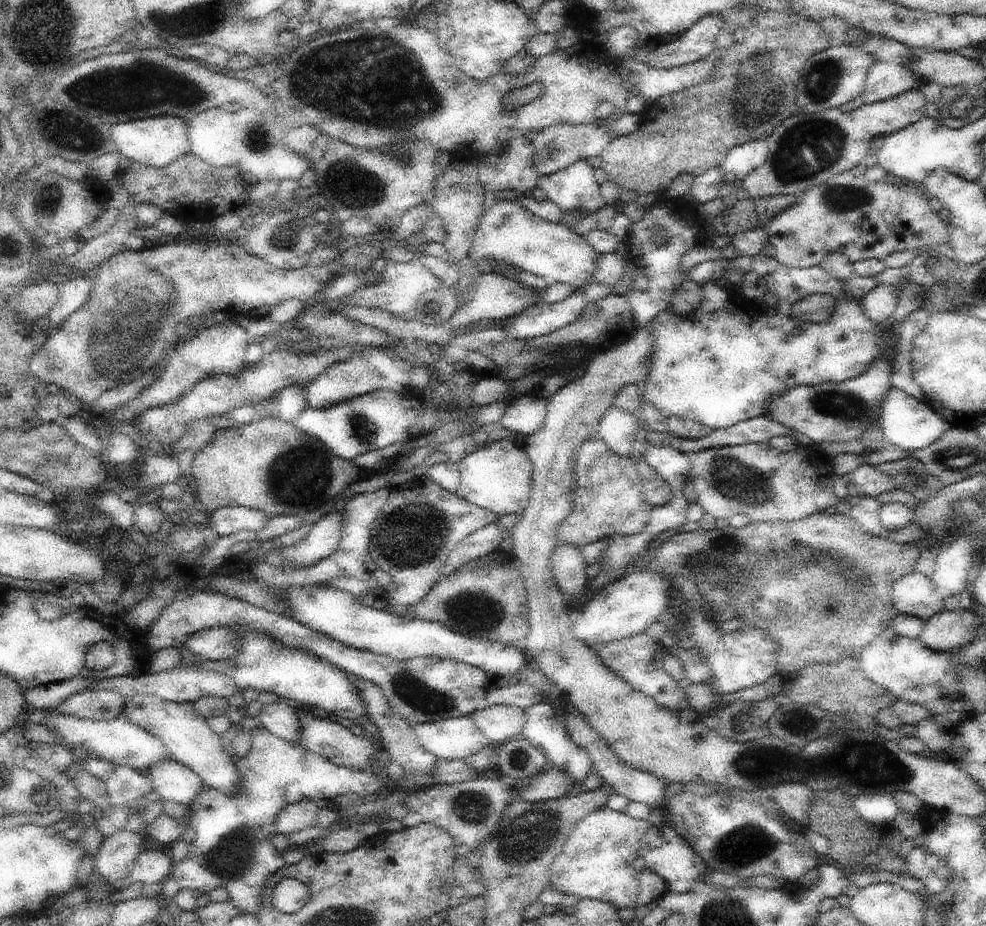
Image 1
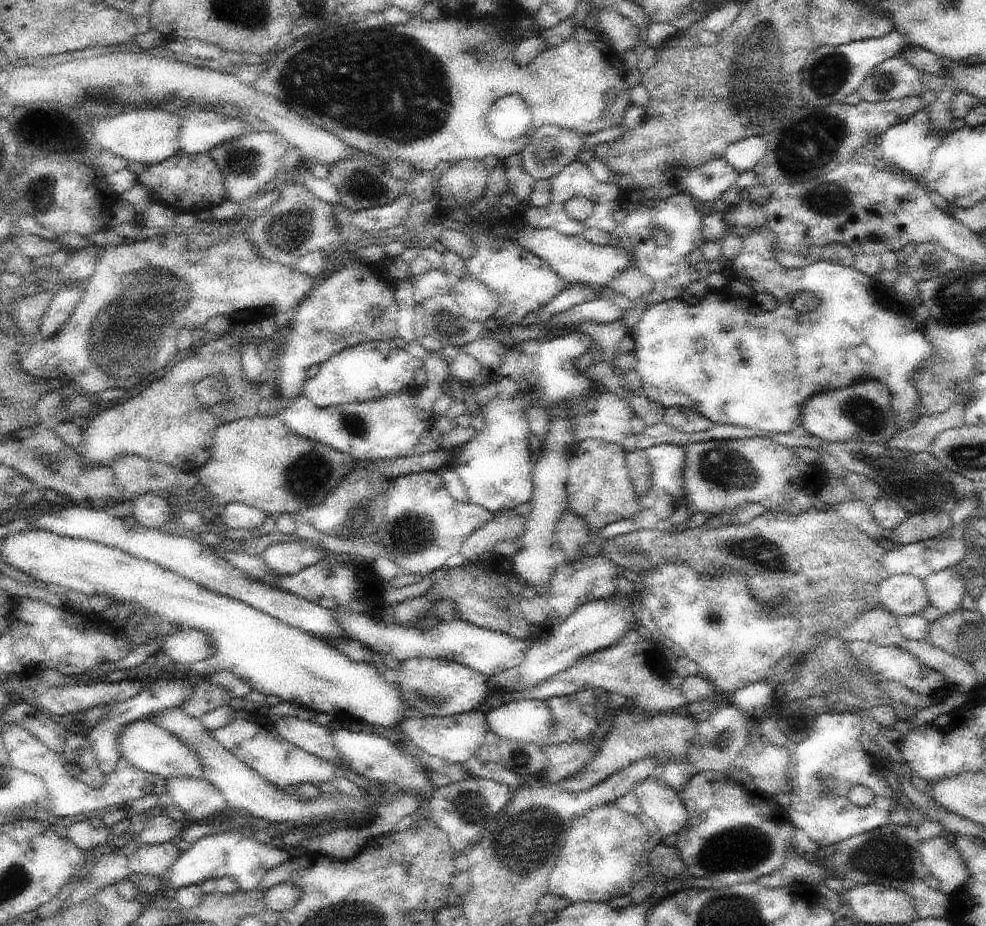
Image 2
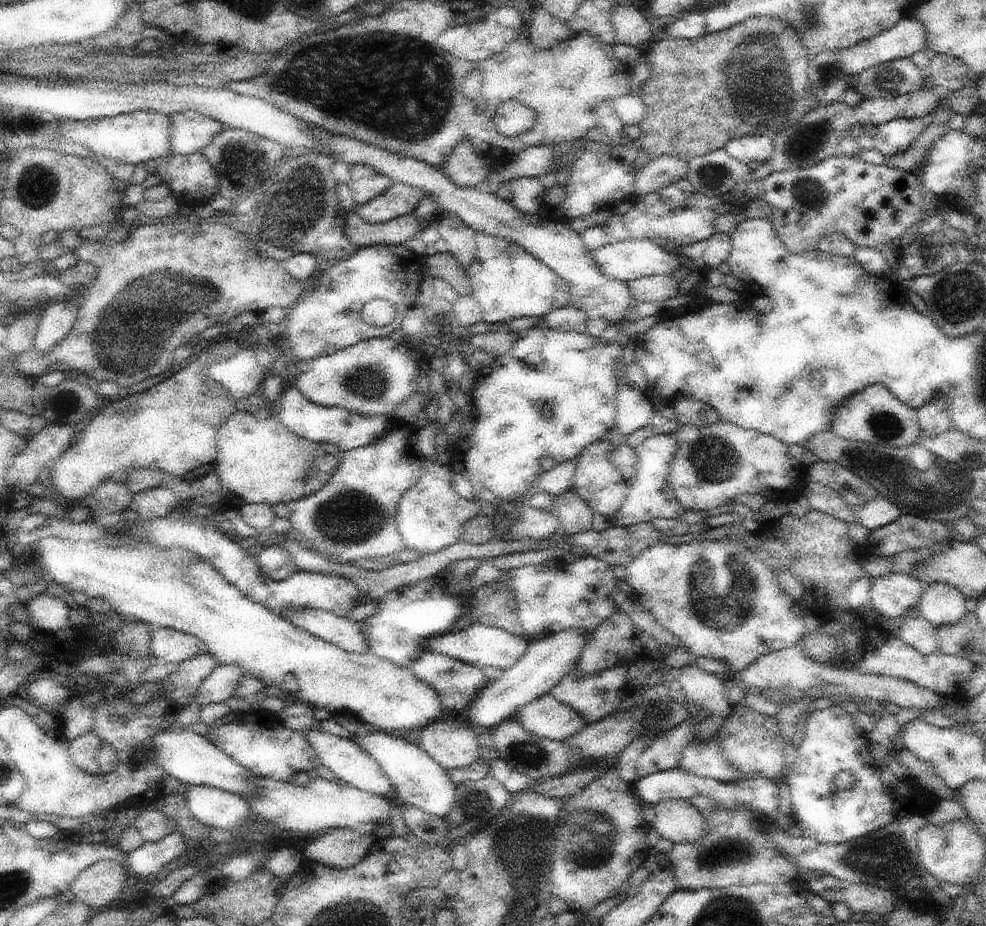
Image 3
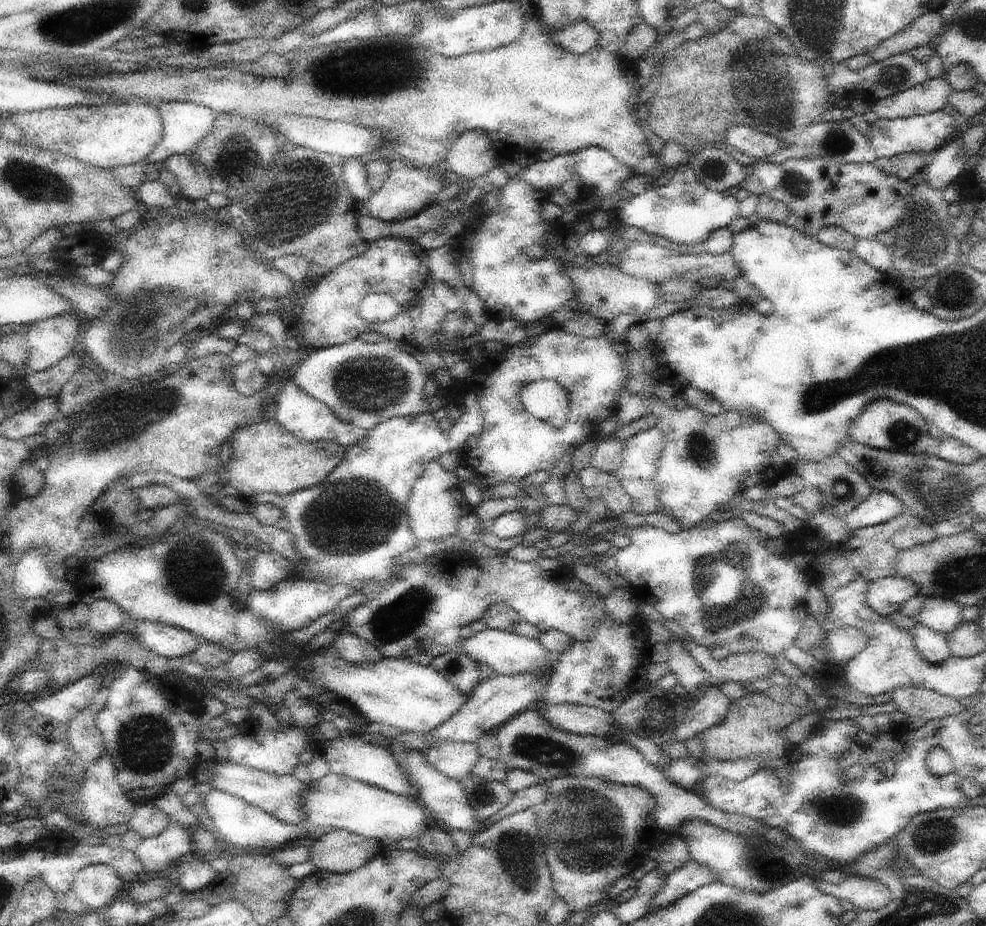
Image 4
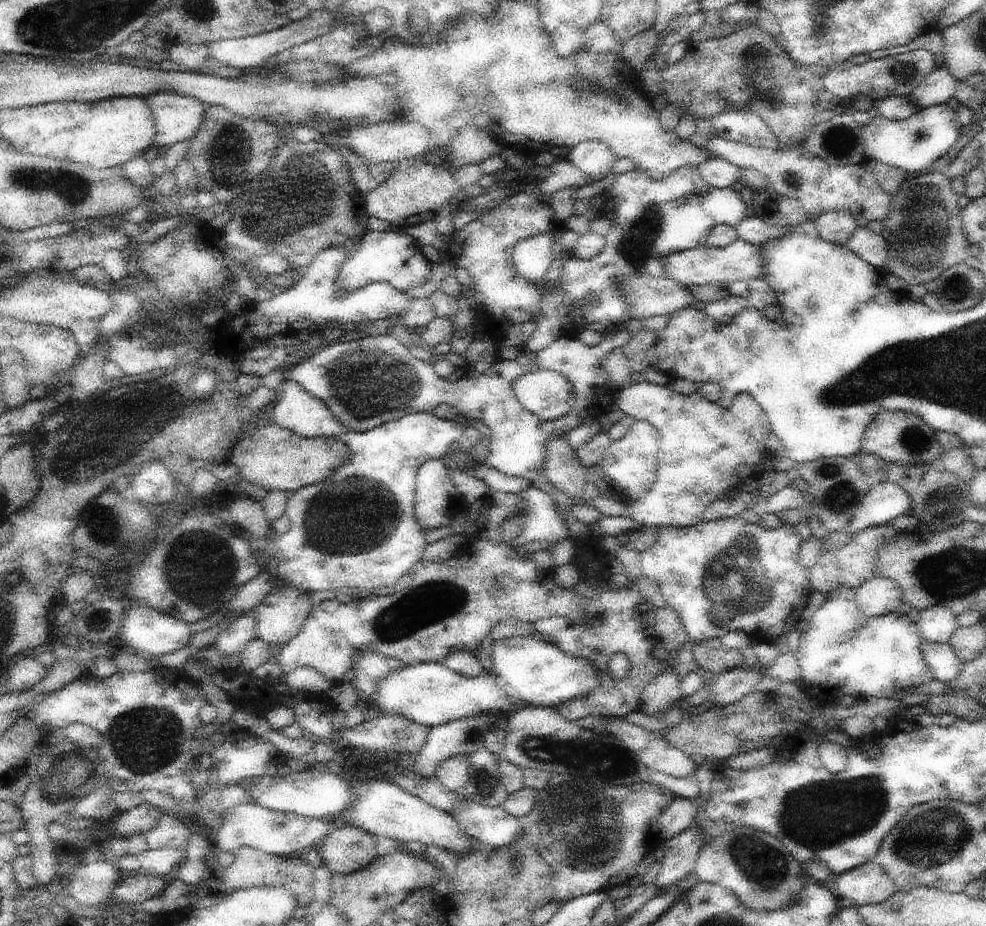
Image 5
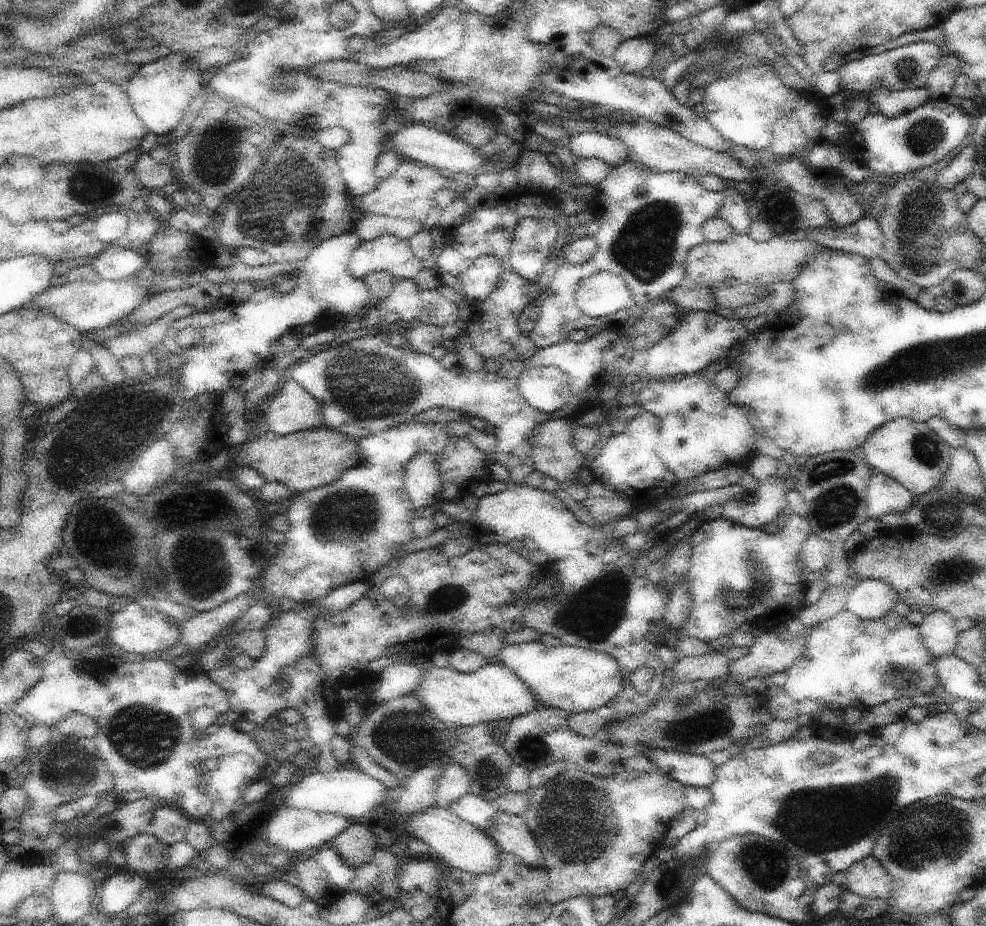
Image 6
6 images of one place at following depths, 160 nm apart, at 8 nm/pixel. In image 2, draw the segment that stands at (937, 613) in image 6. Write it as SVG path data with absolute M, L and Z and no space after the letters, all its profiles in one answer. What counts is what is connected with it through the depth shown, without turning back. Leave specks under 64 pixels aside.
M954 566L929 574L924 579L930 605L938 607L942 615L952 614L963 606L966 596L966 579Z

